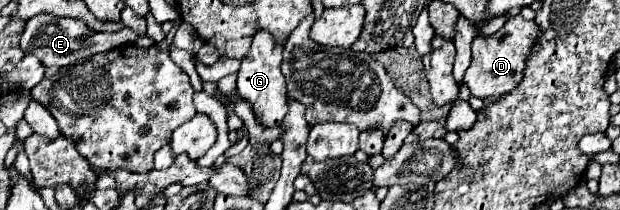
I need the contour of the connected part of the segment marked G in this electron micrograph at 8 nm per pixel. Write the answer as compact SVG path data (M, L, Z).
M259 30L253 36L249 52L241 60L237 90L255 108L255 114L261 118L263 126L277 126L279 120L283 120L283 116L287 114L287 88L285 88L285 76L281 74L283 46L285 42L277 42L271 32Z

